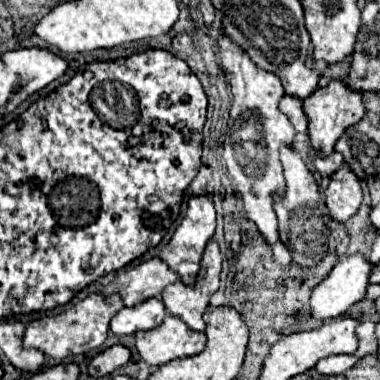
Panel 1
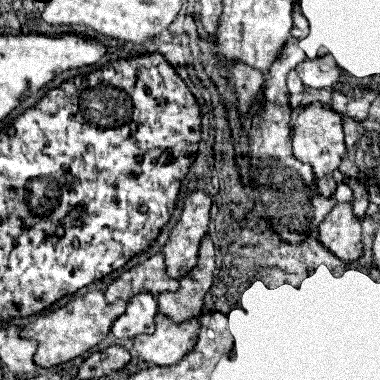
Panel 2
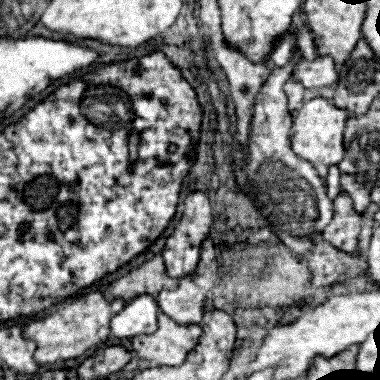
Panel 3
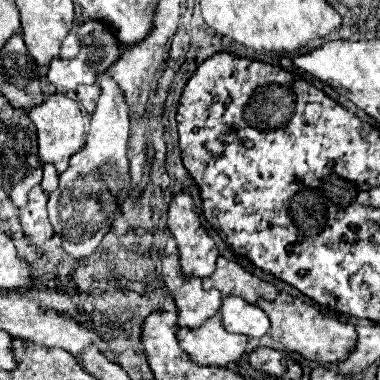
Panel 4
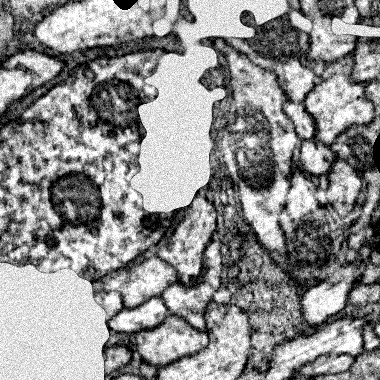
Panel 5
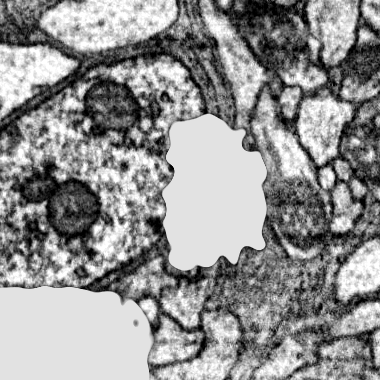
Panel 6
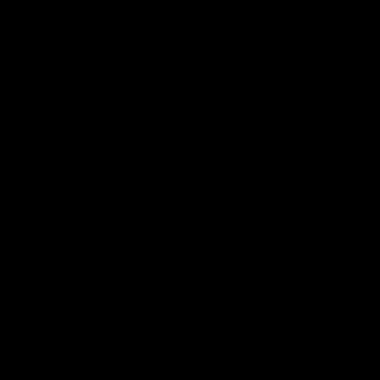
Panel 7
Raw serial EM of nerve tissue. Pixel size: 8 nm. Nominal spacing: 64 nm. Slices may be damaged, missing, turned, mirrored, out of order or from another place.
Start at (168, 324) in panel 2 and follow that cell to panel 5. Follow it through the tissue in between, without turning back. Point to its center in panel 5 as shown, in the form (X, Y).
(162, 346)

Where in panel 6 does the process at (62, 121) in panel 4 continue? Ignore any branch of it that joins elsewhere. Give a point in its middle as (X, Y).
(321, 121)

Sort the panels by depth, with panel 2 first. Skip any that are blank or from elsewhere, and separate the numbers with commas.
2, 3, 4, 6, 1, 5

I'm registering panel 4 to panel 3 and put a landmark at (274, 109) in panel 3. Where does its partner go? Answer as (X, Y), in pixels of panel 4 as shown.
(105, 109)

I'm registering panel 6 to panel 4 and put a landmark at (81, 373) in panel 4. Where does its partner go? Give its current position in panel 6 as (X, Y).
(298, 373)

